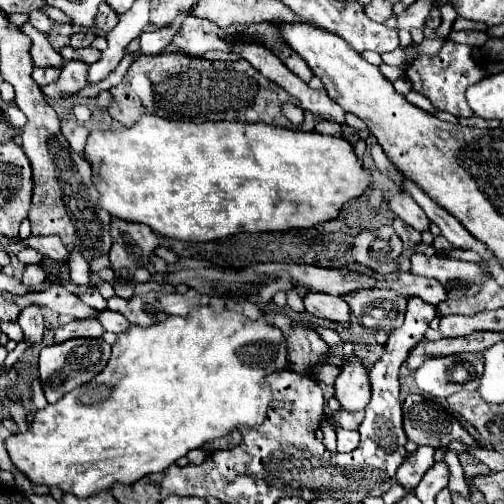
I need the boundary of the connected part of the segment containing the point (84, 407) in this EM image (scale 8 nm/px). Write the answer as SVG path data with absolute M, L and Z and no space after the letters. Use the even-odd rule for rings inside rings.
M199 307L187 317L171 315L167 321L147 329L133 325L117 337L107 367L89 385L85 383L57 403L39 409L27 433L5 439L5 449L13 465L33 485L59 487L75 497L91 497L111 489L115 483L133 485L145 475L165 471L191 449L227 435L237 425L261 425L273 401L265 375L273 373L273 369L283 369L285 361L285 337L279 329L267 325L263 315L257 321L249 321L235 311L215 313L211 307ZM261 343L273 351L259 351Z

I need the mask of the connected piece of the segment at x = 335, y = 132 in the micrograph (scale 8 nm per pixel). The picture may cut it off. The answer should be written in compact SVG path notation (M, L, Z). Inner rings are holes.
M313 115L313 121L319 121L317 133L327 133L327 135L333 135L333 137L341 137L341 125L323 121L323 119L319 119L319 117L315 117L315 115Z

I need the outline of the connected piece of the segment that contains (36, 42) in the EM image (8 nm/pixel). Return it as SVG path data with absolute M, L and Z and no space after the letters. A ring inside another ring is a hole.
M25 23L21 27L21 31L25 35L31 37L33 41L33 47L31 47L31 57L33 57L33 63L35 67L63 67L63 57L51 47L51 43L47 41L47 35L39 33L37 29L33 29L33 25Z

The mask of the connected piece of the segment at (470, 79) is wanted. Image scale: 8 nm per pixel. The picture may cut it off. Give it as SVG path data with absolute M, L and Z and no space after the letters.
M451 41L443 43L443 49L437 57L425 57L423 55L417 61L413 61L407 67L405 75L409 77L413 91L431 99L431 103L439 111L449 111L455 117L471 117L473 115L471 107L465 101L465 89L485 77L483 67L471 59L471 47L469 45L455 45Z

